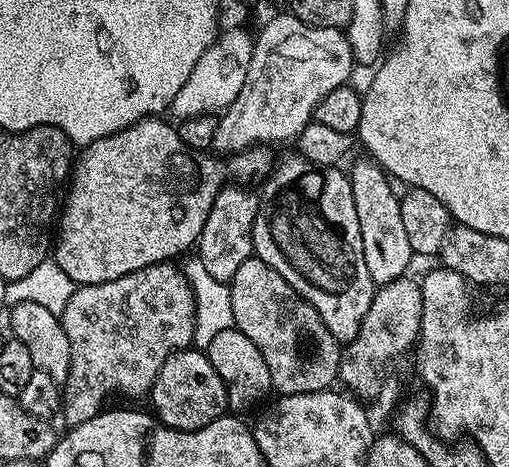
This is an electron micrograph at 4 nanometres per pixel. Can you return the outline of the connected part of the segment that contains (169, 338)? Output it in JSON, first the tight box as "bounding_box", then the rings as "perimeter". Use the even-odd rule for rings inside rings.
{"bounding_box":[59,261,194,425],"perimeter":[[[173,261],[127,273],[127,277],[115,277],[115,281],[78,286],[59,316],[63,333],[67,333],[67,341],[71,341],[71,369],[63,384],[63,416],[69,425],[91,421],[91,417],[100,415],[112,395],[130,395],[133,399],[148,396],[159,369],[163,369],[163,361],[174,351],[192,344],[194,313],[191,285],[184,270]]]}

